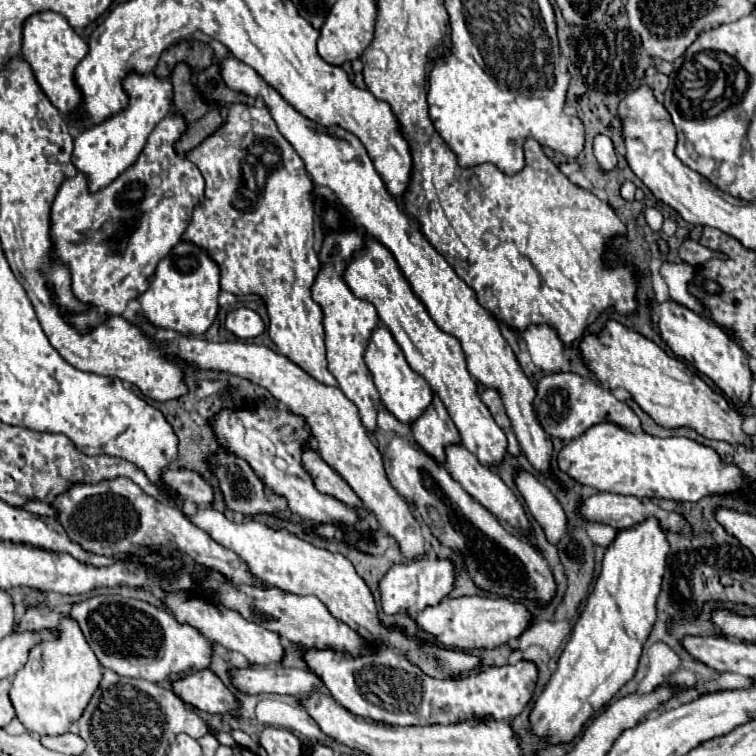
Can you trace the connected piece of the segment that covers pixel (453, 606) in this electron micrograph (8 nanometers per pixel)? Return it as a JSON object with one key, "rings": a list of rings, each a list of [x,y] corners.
{"rings":[[[461,596],[447,598],[439,606],[425,608],[415,616],[417,624],[435,640],[447,648],[499,648],[511,638],[519,638],[531,624],[531,612],[523,602],[511,598],[487,598],[487,596]]]}

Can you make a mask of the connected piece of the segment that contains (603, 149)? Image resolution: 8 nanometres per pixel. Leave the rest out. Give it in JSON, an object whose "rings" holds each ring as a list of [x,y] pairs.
{"rings":[[[597,136],[595,144],[593,144],[593,150],[595,150],[595,158],[599,160],[599,164],[601,164],[603,170],[615,168],[617,158],[615,158],[613,144],[611,144],[611,140],[607,136]]]}

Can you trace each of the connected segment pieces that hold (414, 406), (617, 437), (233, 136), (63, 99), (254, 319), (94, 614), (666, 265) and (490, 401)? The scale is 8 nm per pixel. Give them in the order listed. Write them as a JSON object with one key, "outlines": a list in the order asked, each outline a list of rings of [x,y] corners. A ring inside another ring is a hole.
{"outlines":[[[[377,326],[373,330],[373,334],[369,338],[369,344],[367,344],[367,350],[365,350],[365,364],[367,364],[369,372],[373,374],[375,386],[379,390],[379,394],[381,394],[381,402],[385,404],[385,408],[397,420],[401,420],[405,424],[411,424],[431,404],[433,392],[431,392],[429,384],[425,382],[425,378],[421,374],[411,370],[411,366],[407,364],[399,344],[395,342],[393,334],[385,326]]],[[[597,424],[579,438],[567,442],[557,454],[557,466],[583,486],[637,498],[671,498],[697,502],[709,494],[725,494],[743,486],[737,466],[723,466],[713,448],[689,438],[655,438],[645,432],[627,432],[617,424]]],[[[241,102],[239,104],[231,104],[227,108],[225,122],[217,128],[217,132],[211,134],[201,146],[197,146],[191,152],[187,152],[187,156],[201,170],[201,174],[205,178],[205,200],[203,200],[201,206],[195,208],[193,220],[191,220],[189,228],[187,228],[187,232],[183,234],[183,240],[201,246],[219,264],[219,268],[221,268],[221,290],[227,290],[227,292],[231,292],[235,296],[243,296],[243,294],[257,294],[257,296],[261,296],[261,300],[267,306],[269,320],[271,320],[271,324],[269,324],[269,336],[275,342],[279,354],[287,356],[291,362],[295,362],[297,366],[301,366],[315,380],[319,380],[323,384],[329,384],[329,386],[335,386],[335,378],[327,370],[327,360],[325,360],[325,342],[323,342],[323,326],[321,326],[323,312],[321,312],[319,304],[313,302],[311,292],[309,292],[311,290],[311,284],[313,284],[313,280],[315,280],[315,276],[319,272],[319,260],[317,260],[317,254],[315,254],[315,248],[313,248],[313,244],[315,244],[315,238],[313,238],[313,206],[315,206],[317,194],[315,194],[313,180],[307,176],[307,172],[303,168],[303,160],[291,148],[291,144],[283,138],[283,134],[277,130],[275,120],[271,118],[271,112],[265,106],[249,106],[249,104],[241,104]]],[[[39,12],[27,18],[23,24],[23,50],[21,56],[33,68],[35,80],[51,100],[51,104],[65,116],[75,118],[83,108],[83,94],[75,82],[75,68],[87,56],[89,44],[79,36],[67,22],[65,16],[57,12]]],[[[239,308],[227,314],[225,318],[225,326],[229,332],[233,332],[237,338],[255,338],[263,332],[263,320],[257,312],[249,310],[249,308]]],[[[93,596],[73,604],[69,618],[77,620],[101,666],[121,676],[161,682],[171,674],[187,676],[209,666],[209,640],[203,638],[195,628],[179,624],[167,610],[147,602],[123,596]]],[[[663,262],[659,268],[661,278],[665,280],[665,284],[669,286],[669,294],[675,302],[701,312],[701,304],[699,300],[695,300],[695,296],[691,296],[687,292],[687,284],[691,280],[691,276],[695,276],[695,268],[689,264],[675,264],[675,262]]],[[[487,388],[487,390],[481,394],[481,400],[483,400],[483,404],[489,408],[493,420],[495,420],[503,430],[511,428],[511,422],[509,422],[509,416],[507,416],[507,412],[505,412],[505,406],[503,406],[503,400],[501,400],[499,390]]]]}

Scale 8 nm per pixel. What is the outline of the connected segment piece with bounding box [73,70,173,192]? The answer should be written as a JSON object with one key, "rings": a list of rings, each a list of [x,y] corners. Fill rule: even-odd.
{"rings":[[[127,72],[123,78],[123,90],[129,98],[127,106],[103,120],[101,124],[95,124],[87,130],[83,130],[75,138],[75,150],[73,150],[73,164],[77,170],[87,172],[87,178],[91,180],[91,192],[105,188],[111,184],[119,174],[123,174],[139,154],[143,152],[147,138],[155,130],[155,126],[171,112],[173,108],[173,86],[169,80],[161,80],[155,74],[137,74]]]}

